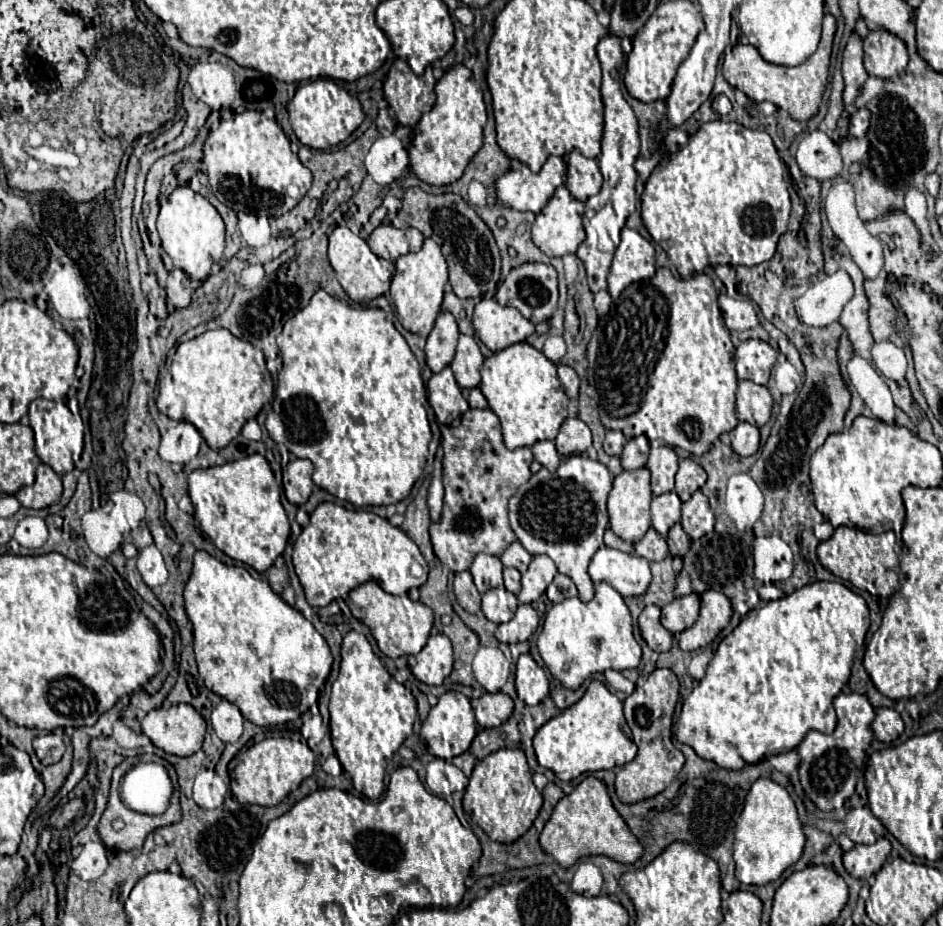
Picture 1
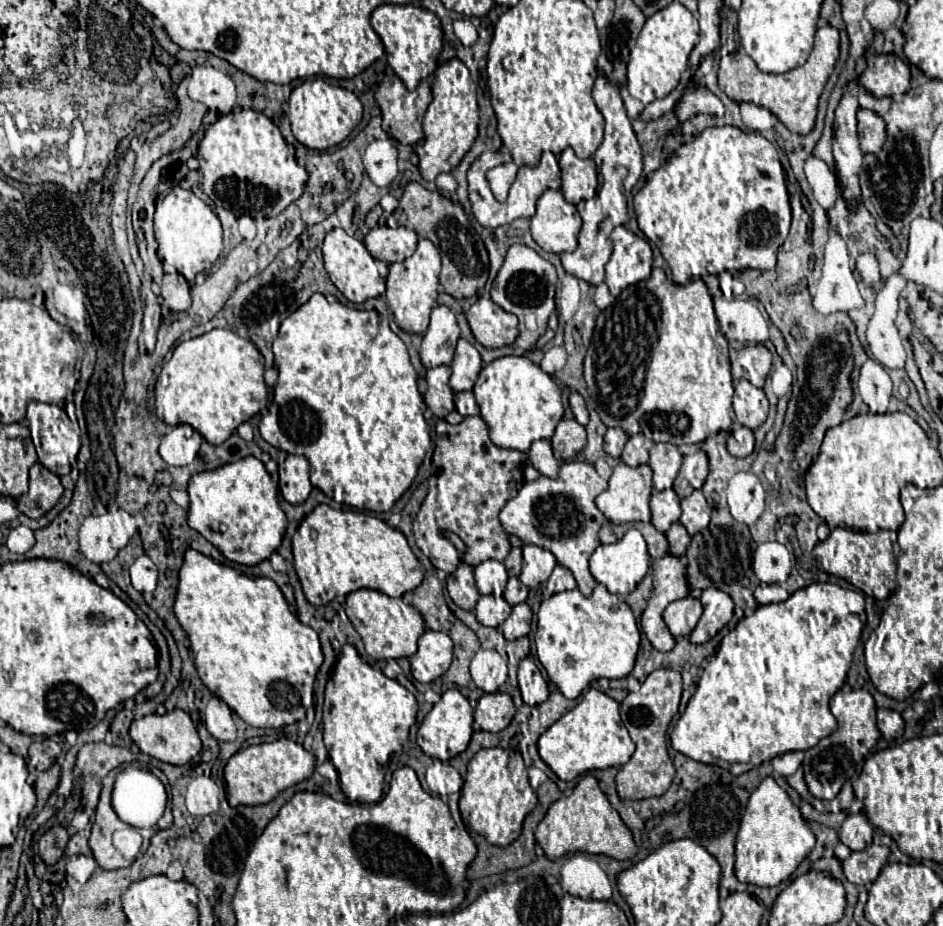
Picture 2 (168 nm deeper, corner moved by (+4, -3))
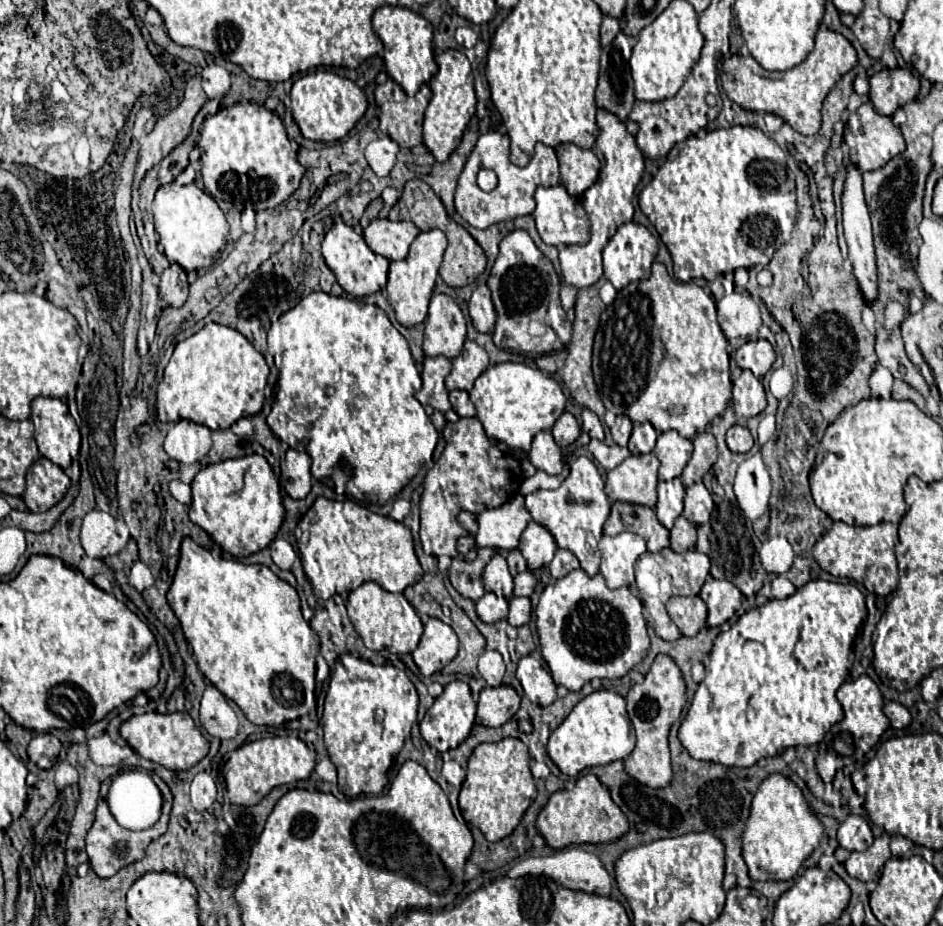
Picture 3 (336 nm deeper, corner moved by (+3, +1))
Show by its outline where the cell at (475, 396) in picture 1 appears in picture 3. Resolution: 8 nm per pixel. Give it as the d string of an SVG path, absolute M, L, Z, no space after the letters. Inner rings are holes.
M451 391L449 393L449 401L451 401L453 411L459 417L475 417L475 407L473 407L467 391Z

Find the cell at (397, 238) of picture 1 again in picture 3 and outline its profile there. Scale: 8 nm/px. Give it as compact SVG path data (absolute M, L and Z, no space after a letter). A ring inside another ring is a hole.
M373 219L363 231L363 237L367 245L371 245L371 251L387 257L389 261L407 257L407 251L417 235L419 229L411 221L393 223L389 219Z

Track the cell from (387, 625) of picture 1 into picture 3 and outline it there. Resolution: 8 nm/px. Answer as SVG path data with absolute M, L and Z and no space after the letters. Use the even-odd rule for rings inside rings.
M367 581L349 593L347 611L363 643L373 651L387 649L391 653L411 653L421 639L423 623L417 611L411 607L411 603L401 593L395 595L395 593L381 589L375 581Z

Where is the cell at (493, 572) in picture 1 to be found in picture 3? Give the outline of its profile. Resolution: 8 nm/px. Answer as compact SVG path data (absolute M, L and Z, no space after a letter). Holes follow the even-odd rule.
M495 555L489 561L489 565L483 571L483 583L485 583L485 591L491 591L499 597L511 599L511 595L513 595L513 577L509 573L505 557Z

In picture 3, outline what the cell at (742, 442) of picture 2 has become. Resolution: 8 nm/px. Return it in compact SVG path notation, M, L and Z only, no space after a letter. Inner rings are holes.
M733 425L727 431L727 447L733 453L747 453L753 447L753 437L751 437L749 429L743 425Z

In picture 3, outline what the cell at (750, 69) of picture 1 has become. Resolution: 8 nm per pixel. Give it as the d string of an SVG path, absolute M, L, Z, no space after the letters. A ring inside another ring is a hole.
M821 27L815 37L815 49L807 59L789 71L765 71L753 57L733 55L723 63L721 85L727 97L747 111L763 111L779 115L787 125L803 135L815 135L821 127L821 105L835 83L857 65L857 51L853 45L831 29Z

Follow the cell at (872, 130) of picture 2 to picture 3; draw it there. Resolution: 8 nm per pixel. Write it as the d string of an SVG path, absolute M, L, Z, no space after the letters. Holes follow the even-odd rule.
M871 101L863 103L855 113L849 113L847 123L845 123L845 135L843 135L845 145L849 147L849 161L855 165L861 173L865 171L877 171L885 167L893 157L905 151L905 139L901 131L891 123L889 117L883 117L875 113Z

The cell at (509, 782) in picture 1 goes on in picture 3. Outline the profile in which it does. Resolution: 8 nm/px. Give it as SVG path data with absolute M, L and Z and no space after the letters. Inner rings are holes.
M507 737L497 743L477 745L473 749L467 777L459 793L459 807L463 819L477 827L487 841L501 841L511 835L535 795L537 791L529 771L529 751L523 741Z

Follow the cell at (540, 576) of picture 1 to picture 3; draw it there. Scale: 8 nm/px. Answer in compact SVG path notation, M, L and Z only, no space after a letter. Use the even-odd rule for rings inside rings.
M529 521L529 525L525 527L525 531L521 535L519 551L523 553L529 569L539 569L539 567L545 567L551 563L551 559L557 551L557 543L543 525Z

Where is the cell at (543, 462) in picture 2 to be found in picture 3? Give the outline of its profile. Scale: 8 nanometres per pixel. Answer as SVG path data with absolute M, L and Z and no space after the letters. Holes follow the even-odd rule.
M541 431L535 435L533 445L527 453L527 459L547 475L561 475L563 463L561 463L561 449L555 443L553 435L549 431Z

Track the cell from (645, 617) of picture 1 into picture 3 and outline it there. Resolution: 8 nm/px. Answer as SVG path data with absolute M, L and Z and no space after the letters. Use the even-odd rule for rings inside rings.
M663 549L659 553L643 553L635 565L635 585L641 593L643 605L649 613L649 619L653 621L655 633L665 641L677 641L681 637L681 631L671 621L671 617L665 611L665 603L673 595L699 595L707 575L711 569L711 561L705 553L699 553L697 549L687 549L683 553L675 553L673 549Z

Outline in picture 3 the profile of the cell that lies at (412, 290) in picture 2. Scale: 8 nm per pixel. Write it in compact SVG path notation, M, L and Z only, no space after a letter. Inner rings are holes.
M431 229L415 237L415 241L409 247L409 255L403 261L391 261L389 281L387 281L385 291L387 291L387 301L393 305L397 321L403 327L415 327L425 321L427 305L435 287L435 279L437 279L437 271L439 271L445 247L447 247L445 233L439 229Z

